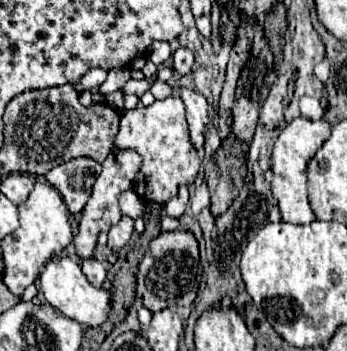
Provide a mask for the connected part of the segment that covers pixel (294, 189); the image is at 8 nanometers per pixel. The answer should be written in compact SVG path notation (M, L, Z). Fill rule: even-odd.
M296 118L292 120L278 136L274 150L272 150L272 194L278 200L278 208L282 220L288 224L310 224L314 222L312 208L308 204L308 190L306 190L306 168L316 150L326 142L330 136L330 124L326 120L308 120Z

